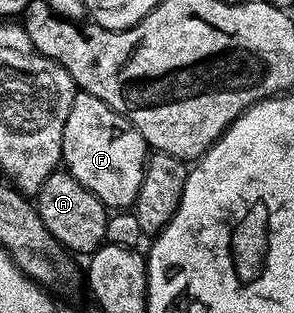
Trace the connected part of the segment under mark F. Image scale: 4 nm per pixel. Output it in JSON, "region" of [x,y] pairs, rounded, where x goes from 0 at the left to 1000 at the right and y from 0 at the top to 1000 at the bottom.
{"region":[[[259,297],[214,412],[211,527],[381,674],[456,661],[500,534],[507,470],[466,409],[313,300]]]}

